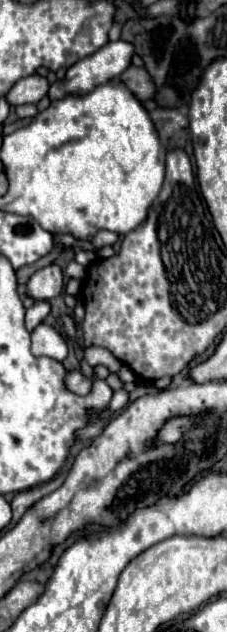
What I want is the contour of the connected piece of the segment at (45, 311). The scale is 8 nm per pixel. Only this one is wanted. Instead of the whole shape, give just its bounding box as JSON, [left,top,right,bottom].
[25,301,49,331]

